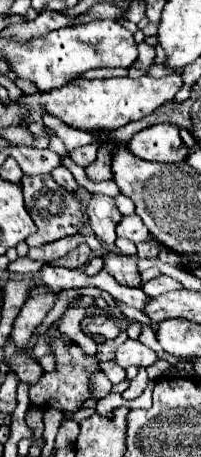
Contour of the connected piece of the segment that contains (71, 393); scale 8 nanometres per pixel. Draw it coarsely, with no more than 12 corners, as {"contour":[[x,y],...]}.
{"contour":[[54,343],[58,369],[28,391],[30,403],[62,413],[90,399],[98,359]]}

